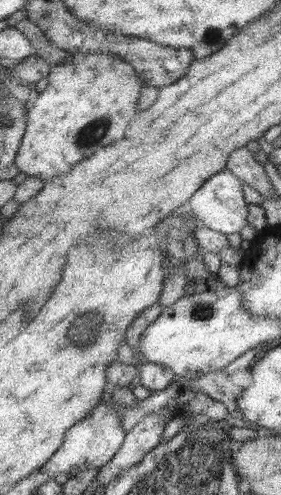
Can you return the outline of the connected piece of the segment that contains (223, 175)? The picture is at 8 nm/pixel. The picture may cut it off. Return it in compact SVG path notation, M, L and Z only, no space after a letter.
M225 168L213 174L190 197L188 204L192 210L192 217L200 224L225 234L236 234L247 224L248 207L242 192L243 182L232 172Z

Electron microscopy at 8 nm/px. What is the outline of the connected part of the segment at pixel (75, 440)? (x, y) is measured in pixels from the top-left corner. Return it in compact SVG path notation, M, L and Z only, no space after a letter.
M101 399L96 408L89 412L90 416L81 422L76 422L68 432L64 433L60 448L40 469L54 478L58 473L69 473L72 468L82 471L103 467L120 450L127 433L120 424L119 413L120 409L114 404L106 404Z

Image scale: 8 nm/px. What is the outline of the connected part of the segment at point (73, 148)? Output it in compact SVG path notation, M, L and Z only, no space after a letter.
M101 52L71 54L71 59L65 64L52 66L47 78L48 85L27 109L27 125L15 156L15 165L19 172L28 177L50 181L55 176L68 172L80 160L92 156L98 148L104 148L124 136L128 122L136 114L140 89L146 83L128 62L115 54Z

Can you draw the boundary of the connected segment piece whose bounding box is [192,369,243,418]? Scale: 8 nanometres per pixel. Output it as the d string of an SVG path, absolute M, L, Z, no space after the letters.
M224 369L201 375L200 386L198 386L198 380L192 380L192 382L194 382L192 388L196 386L202 394L222 402L234 417L240 418L235 400L242 394L243 389L233 383L230 374Z

